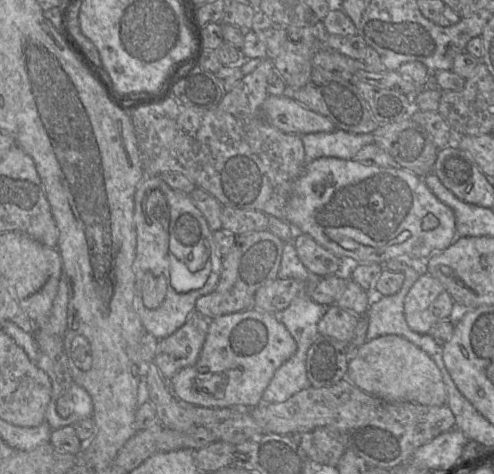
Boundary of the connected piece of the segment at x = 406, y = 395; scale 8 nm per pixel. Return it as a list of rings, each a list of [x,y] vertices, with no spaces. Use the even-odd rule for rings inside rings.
[[[380,336],[357,348],[349,360],[347,379],[362,391],[388,402],[426,406],[447,404],[447,391],[440,369],[426,352],[402,336]]]

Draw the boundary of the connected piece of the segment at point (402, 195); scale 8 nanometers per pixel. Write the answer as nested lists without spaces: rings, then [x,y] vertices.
[[[320,157],[305,165],[293,184],[286,221],[339,258],[349,257],[359,264],[385,265],[393,258],[407,256],[427,260],[447,249],[457,237],[453,210],[441,202],[418,175],[398,166],[365,165],[354,159],[336,157]]]

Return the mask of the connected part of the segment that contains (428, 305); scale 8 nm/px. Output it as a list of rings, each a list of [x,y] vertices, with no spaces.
[[[423,272],[405,297],[406,322],[416,333],[430,334],[438,323],[450,318],[453,305],[441,282]]]

